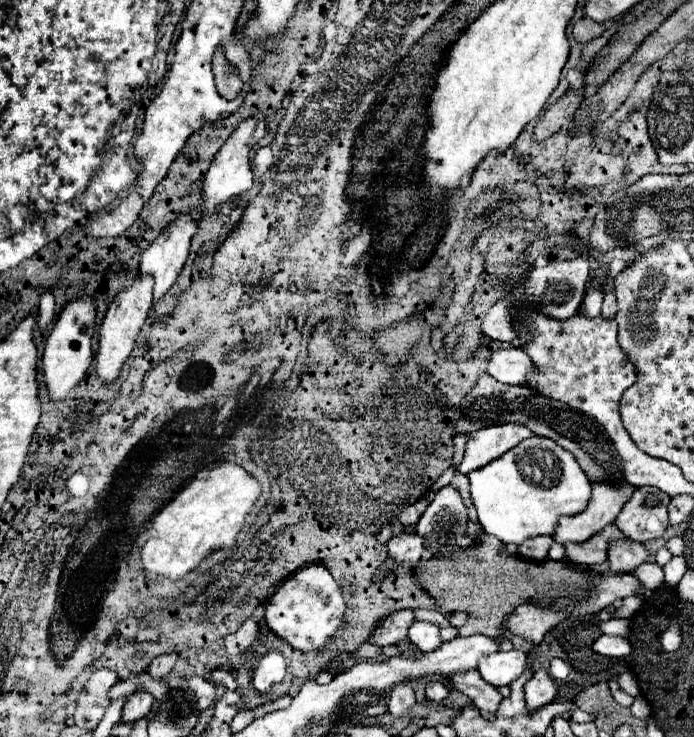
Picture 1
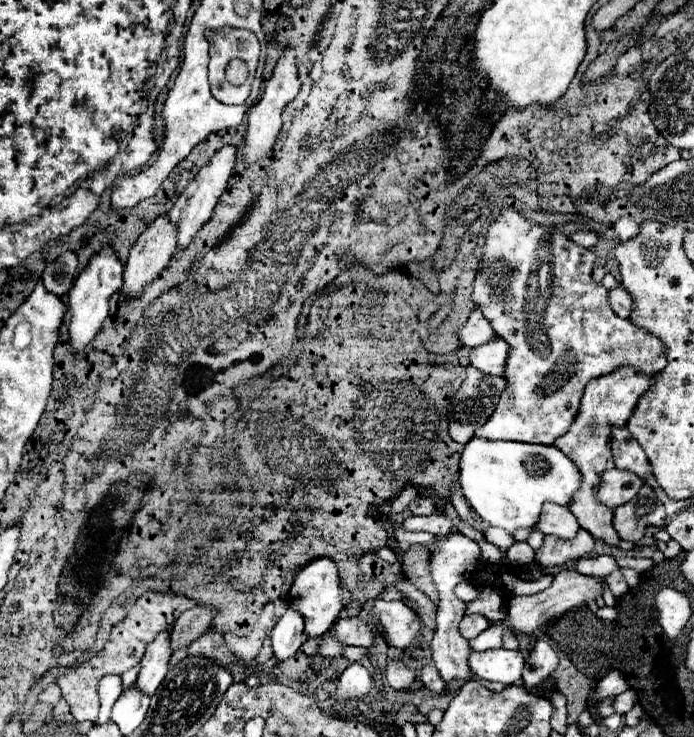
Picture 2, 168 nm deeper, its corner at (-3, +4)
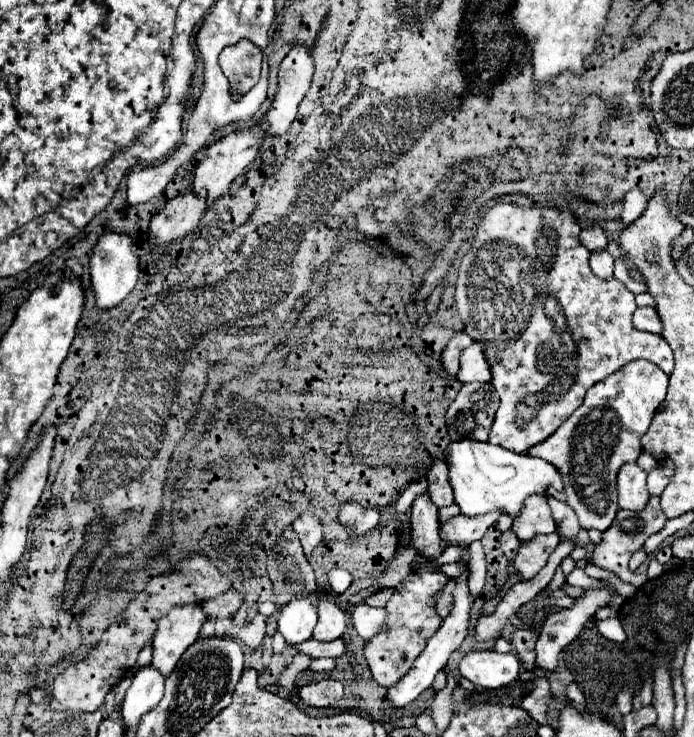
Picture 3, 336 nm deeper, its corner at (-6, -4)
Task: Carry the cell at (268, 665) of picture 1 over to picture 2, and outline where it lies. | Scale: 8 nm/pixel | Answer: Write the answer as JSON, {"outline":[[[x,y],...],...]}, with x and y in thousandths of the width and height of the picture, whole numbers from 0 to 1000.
{"outline":[[[414,825],[414,830],[399,841],[396,852],[390,855],[390,871],[393,887],[402,898],[419,893],[437,874],[437,836],[428,828]]]}

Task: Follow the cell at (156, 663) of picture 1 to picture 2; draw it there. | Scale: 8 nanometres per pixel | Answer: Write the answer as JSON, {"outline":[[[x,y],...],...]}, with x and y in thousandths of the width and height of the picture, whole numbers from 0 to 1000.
{"outline":[[[281,822],[275,828],[267,828],[249,847],[249,858],[246,858],[249,882],[281,871],[304,849],[310,833],[313,825],[307,822]]]}

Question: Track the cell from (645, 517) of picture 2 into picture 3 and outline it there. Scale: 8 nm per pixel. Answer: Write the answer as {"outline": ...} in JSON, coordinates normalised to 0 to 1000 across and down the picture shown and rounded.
{"outline":[[[939,673],[931,684],[928,692],[922,695],[905,695],[905,692],[890,692],[888,697],[888,706],[882,708],[882,714],[870,722],[870,730],[867,735],[856,744],[856,752],[853,752],[853,765],[865,768],[865,771],[873,771],[873,773],[885,776],[901,791],[914,794],[916,798],[922,798],[934,788],[932,780],[921,780],[909,776],[905,771],[908,754],[914,749],[919,749],[931,730],[937,730],[939,725],[951,722],[957,714],[960,714],[963,703],[957,700],[957,695],[951,692],[951,676]]]}

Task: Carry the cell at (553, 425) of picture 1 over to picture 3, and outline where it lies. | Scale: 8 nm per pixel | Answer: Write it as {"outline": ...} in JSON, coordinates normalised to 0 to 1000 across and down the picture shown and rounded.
{"outline":[[[674,518],[663,526],[657,543],[643,559],[643,578],[651,597],[703,597],[718,537],[706,518]]]}

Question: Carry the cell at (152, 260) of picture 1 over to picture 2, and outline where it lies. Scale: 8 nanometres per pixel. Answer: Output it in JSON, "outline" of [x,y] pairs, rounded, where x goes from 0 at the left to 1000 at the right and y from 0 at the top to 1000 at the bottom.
{"outline":[[[321,198],[318,204],[310,206],[310,212],[301,217],[301,223],[295,223],[284,239],[275,244],[275,250],[264,258],[264,263],[255,269],[255,274],[249,277],[249,282],[244,285],[244,296],[249,299],[249,304],[255,304],[258,309],[258,318],[255,318],[255,326],[258,326],[258,336],[255,339],[264,339],[269,336],[269,331],[278,326],[281,315],[304,296],[307,290],[307,282],[316,271],[316,266],[321,263],[321,258],[327,255],[327,247],[336,236],[336,228],[341,223],[341,201],[339,198]]]}

